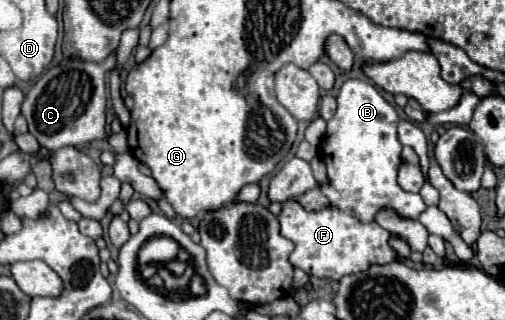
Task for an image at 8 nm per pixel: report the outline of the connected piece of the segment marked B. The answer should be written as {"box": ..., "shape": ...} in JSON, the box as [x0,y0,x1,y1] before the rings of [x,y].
{"box":[319,80,425,222],"shape":[[[347,80],[337,96],[337,110],[333,118],[327,122],[327,132],[319,144],[319,156],[327,164],[329,184],[339,192],[351,196],[351,212],[361,222],[371,222],[373,214],[381,206],[393,208],[397,214],[407,218],[417,218],[425,210],[425,202],[419,194],[411,194],[399,188],[397,170],[401,166],[401,144],[397,140],[397,122],[399,116],[395,108],[379,94],[379,90],[363,80]]]}

